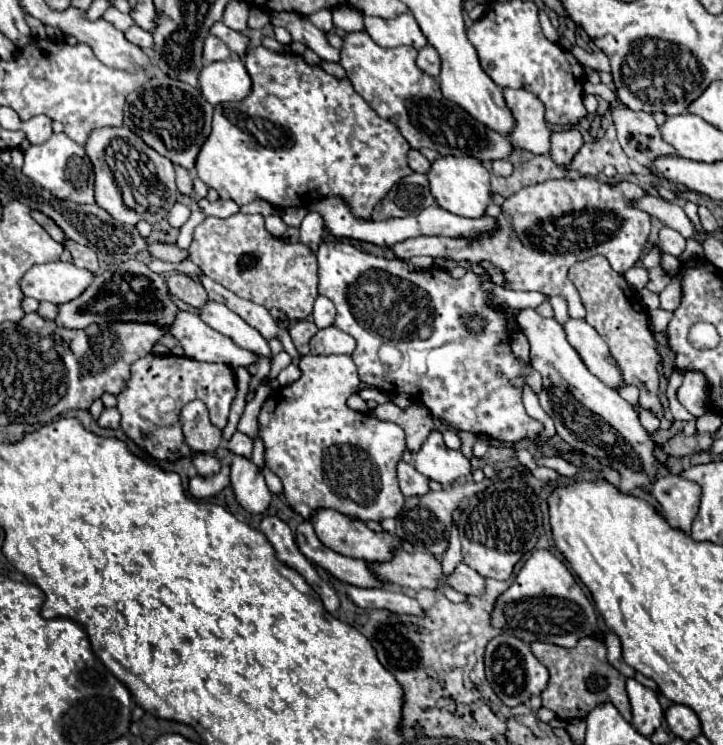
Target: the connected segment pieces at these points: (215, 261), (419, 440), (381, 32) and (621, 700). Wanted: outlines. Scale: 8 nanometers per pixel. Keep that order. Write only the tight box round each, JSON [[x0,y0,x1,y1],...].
[[189,213,317,321],[371,401,435,453],[363,13,427,49],[531,637,631,721]]

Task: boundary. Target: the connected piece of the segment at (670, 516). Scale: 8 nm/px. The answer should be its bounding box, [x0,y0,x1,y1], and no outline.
[649,469,699,533]

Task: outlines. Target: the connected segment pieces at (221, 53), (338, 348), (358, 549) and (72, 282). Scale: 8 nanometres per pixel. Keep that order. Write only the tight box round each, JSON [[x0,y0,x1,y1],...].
[[203,35,233,63],[311,327,355,355],[311,509,401,563],[21,263,91,305]]

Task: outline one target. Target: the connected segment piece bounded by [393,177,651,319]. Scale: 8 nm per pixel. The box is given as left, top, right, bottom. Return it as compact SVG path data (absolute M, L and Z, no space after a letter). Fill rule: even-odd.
M593 177L543 181L505 199L501 205L503 211L497 217L499 229L489 237L471 243L467 239L449 237L415 237L393 245L393 251L401 261L409 261L415 255L469 259L475 263L489 259L505 273L509 289L539 291L549 297L561 295L569 303L569 315L585 319L585 307L567 271L573 263L593 255L607 257L611 267L619 273L633 267L645 253L651 229L651 217L631 205L633 199L643 195L645 191L629 181L621 181L617 187L609 187Z

